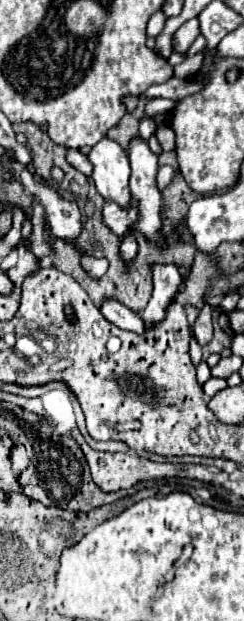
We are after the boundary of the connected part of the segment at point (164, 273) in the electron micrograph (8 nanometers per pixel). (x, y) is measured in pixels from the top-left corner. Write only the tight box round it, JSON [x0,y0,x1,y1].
[141,264,183,328]

